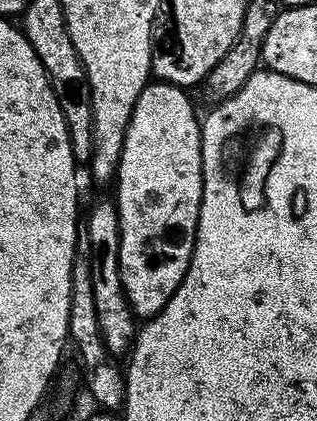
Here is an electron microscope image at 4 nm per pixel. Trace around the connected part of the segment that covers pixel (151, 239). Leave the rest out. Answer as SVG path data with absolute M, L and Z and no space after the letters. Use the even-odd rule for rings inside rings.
M149 81L138 104L134 104L126 128L124 146L120 149L120 167L116 169L114 201L120 217L120 275L124 294L137 319L153 318L174 296L192 263L198 216L204 191L201 119L192 111L192 102L185 91L169 82Z

